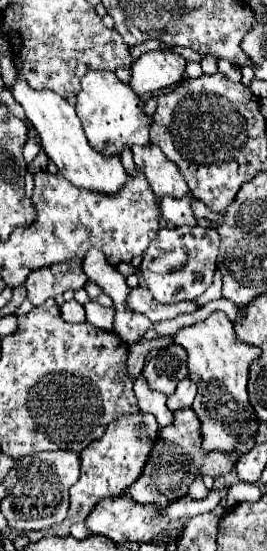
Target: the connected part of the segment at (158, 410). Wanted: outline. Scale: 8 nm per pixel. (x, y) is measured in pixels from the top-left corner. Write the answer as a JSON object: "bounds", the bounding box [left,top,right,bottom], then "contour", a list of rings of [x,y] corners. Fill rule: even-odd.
{"bounds":[134,377,174,427],"contour":[[[138,377],[136,383],[134,383],[134,393],[136,393],[136,399],[138,399],[138,407],[142,413],[152,413],[156,419],[158,419],[158,425],[160,427],[166,427],[174,421],[174,415],[172,411],[166,407],[166,395],[162,393],[156,393],[152,391],[144,377]]]}

